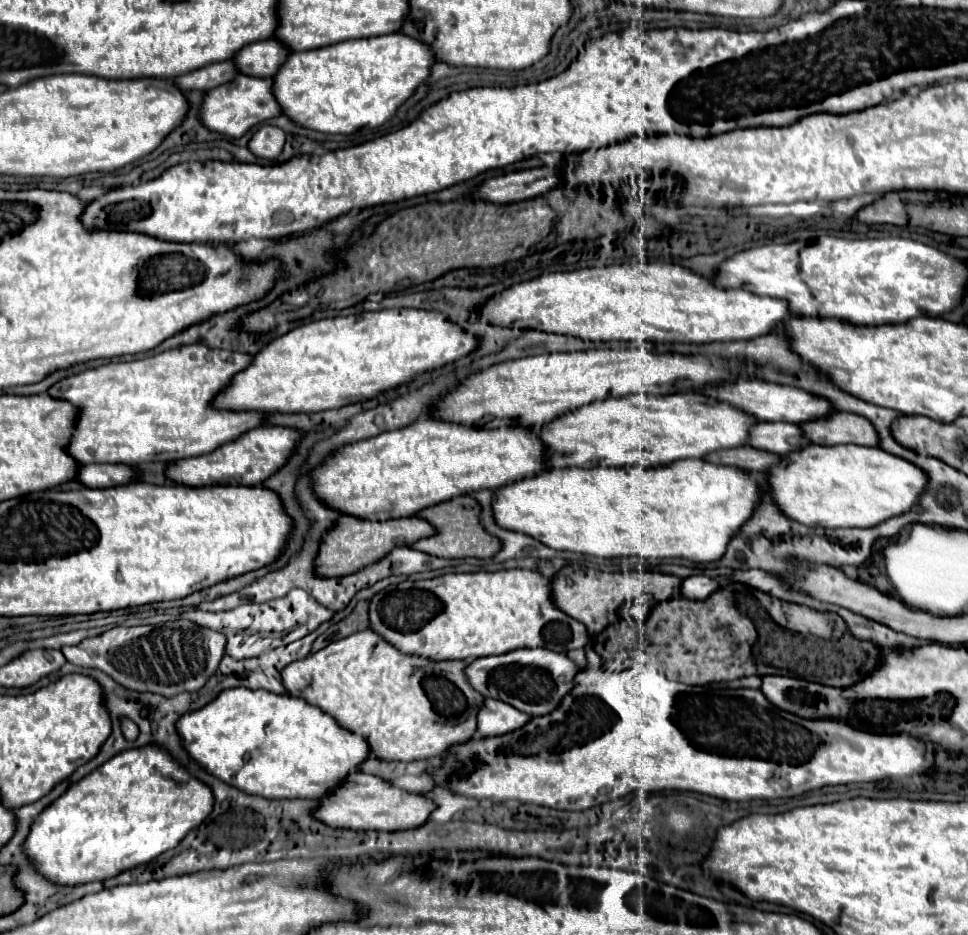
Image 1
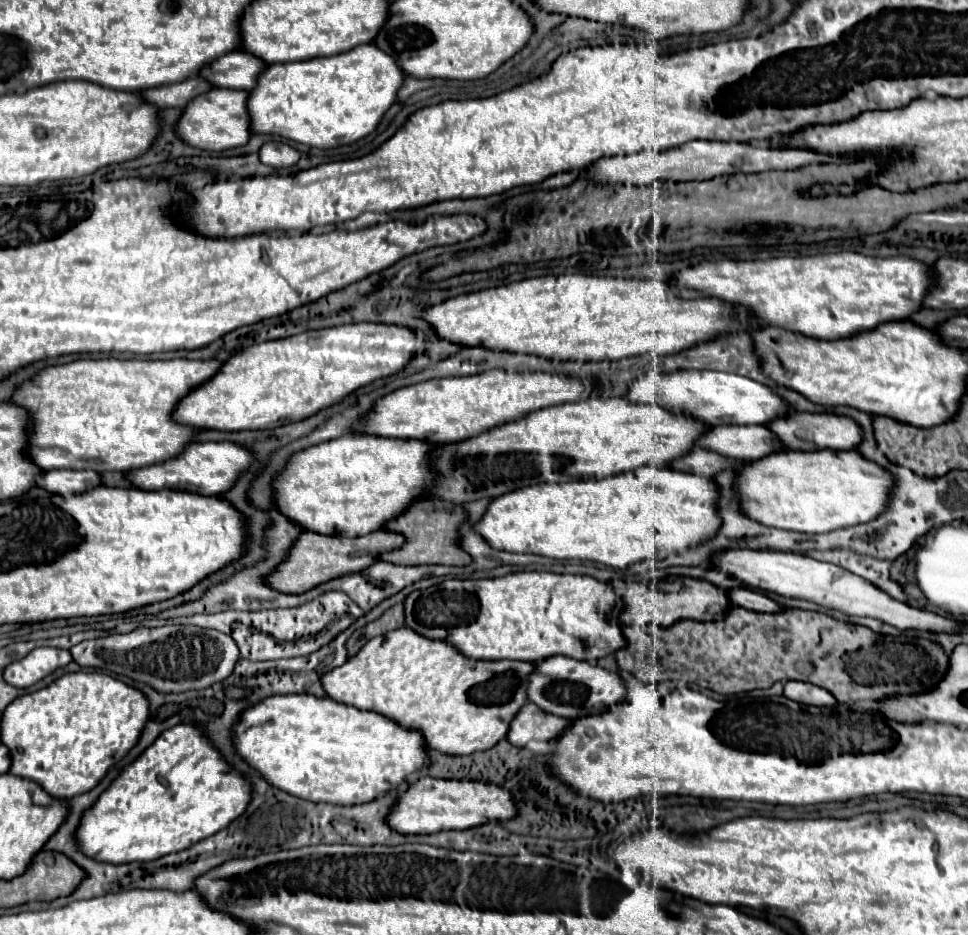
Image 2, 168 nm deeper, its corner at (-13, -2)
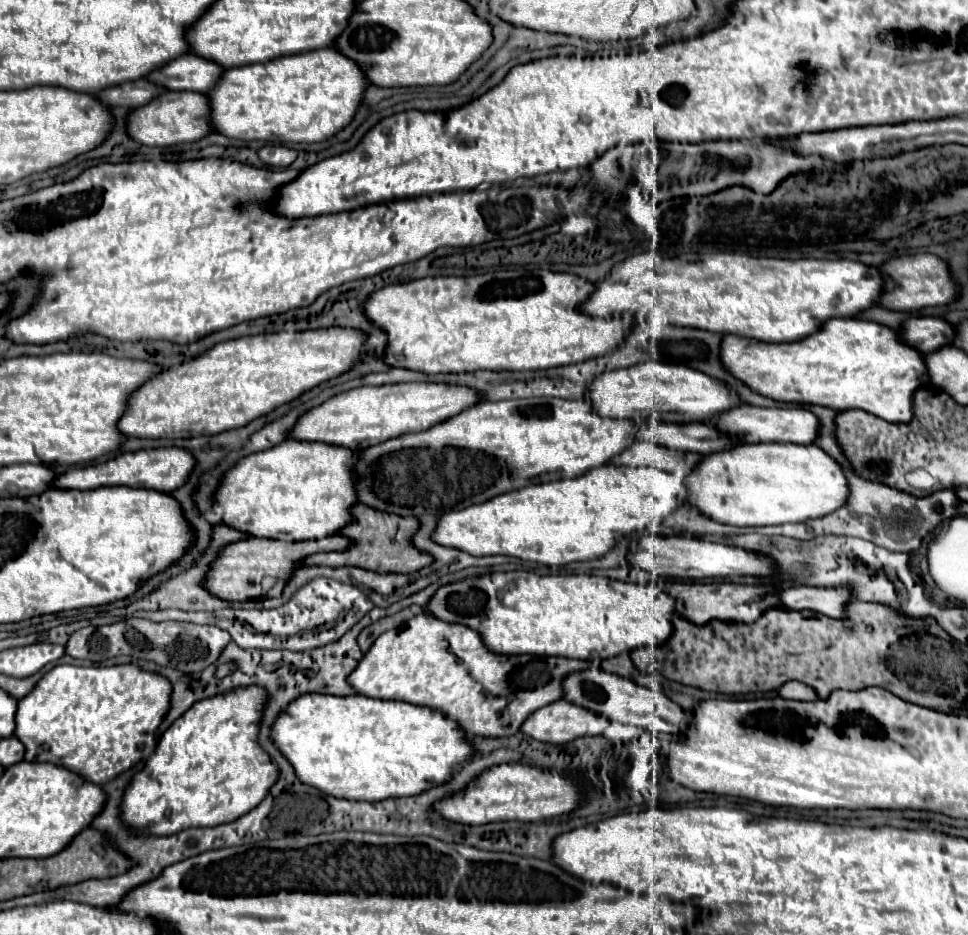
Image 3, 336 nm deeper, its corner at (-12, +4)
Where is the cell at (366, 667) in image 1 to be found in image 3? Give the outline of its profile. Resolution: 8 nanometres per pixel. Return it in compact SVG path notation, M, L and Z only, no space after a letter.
M420 614L404 622L398 630L388 630L380 634L370 650L364 654L356 670L348 676L348 684L364 696L382 698L382 700L402 700L416 706L428 706L442 712L448 720L456 722L466 736L482 738L504 738L518 732L520 724L534 710L560 700L560 684L568 672L588 668L590 662L570 660L570 658L542 658L542 656L500 656L490 652L478 632L460 626L446 624L428 614Z

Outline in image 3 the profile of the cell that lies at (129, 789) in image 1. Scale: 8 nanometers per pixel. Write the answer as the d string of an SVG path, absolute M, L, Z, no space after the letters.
M250 686L220 694L216 698L200 700L188 712L184 712L162 734L156 752L144 760L144 768L136 772L126 786L120 802L120 820L126 826L132 826L132 830L140 830L140 834L148 832L166 836L188 828L212 828L216 824L228 824L258 806L278 776L276 764L272 764L268 754L256 744L264 700L264 690Z

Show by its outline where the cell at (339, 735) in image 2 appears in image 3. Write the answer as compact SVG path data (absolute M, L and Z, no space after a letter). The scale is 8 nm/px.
M302 694L292 700L272 724L272 742L292 764L300 782L336 794L348 800L384 800L398 796L414 796L450 778L454 764L468 762L472 746L462 730L448 718L430 708L414 706L408 702L376 700L360 694L352 696L324 696Z

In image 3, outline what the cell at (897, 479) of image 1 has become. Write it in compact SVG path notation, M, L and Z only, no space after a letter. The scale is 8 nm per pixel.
M740 444L732 450L716 452L712 456L706 456L702 460L702 464L684 478L684 488L686 488L686 500L690 504L694 504L698 510L702 510L706 516L714 518L716 522L730 524L730 526L778 526L778 524L790 524L790 522L794 522L794 524L808 522L812 518L822 518L824 514L832 514L832 510L838 510L840 506L844 506L844 502L848 502L848 494L850 494L850 486L848 486L844 468L816 444Z

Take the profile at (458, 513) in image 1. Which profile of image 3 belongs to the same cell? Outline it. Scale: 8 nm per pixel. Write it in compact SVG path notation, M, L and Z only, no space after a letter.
M354 506L352 508L354 520L340 530L340 534L354 540L354 544L344 552L330 552L330 554L312 554L304 560L304 564L316 564L316 566L358 566L374 572L404 572L412 574L428 564L434 562L434 558L416 548L412 538L420 528L420 520L416 516L396 516L396 514L384 514L380 510L372 510L370 506Z

